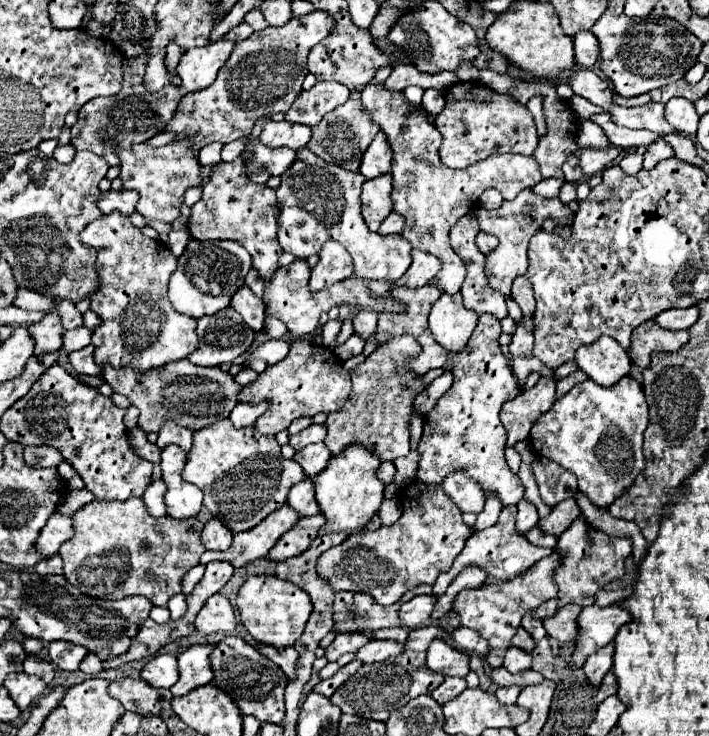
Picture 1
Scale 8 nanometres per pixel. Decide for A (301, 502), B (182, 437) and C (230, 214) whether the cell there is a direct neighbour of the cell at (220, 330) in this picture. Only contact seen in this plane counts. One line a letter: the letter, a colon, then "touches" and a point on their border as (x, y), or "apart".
A: apart
B: apart
C: apart

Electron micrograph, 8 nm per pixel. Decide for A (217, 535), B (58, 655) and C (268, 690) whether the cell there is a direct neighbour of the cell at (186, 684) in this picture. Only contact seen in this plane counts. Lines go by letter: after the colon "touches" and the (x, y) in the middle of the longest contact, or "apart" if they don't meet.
A: apart
B: apart
C: touches (211, 664)

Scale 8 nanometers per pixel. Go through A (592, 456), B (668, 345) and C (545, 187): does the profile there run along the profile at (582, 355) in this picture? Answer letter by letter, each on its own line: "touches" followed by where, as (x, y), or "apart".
A: touches (606, 385)
B: touches (629, 356)
C: apart

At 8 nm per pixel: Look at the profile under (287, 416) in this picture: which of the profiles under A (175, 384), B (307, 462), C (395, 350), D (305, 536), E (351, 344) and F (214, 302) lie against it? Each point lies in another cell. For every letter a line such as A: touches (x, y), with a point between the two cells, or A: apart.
A: touches (239, 394)
B: apart
C: touches (350, 396)
D: apart
E: touches (337, 356)
F: apart

